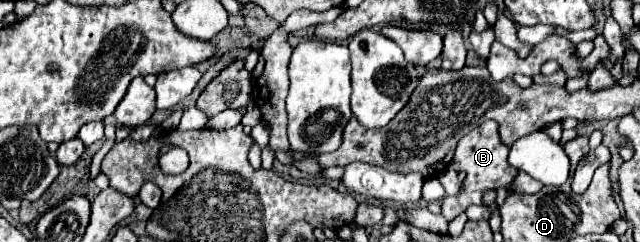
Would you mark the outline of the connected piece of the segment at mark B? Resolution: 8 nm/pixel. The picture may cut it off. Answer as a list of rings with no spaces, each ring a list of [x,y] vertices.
[[[485,121],[483,125],[479,125],[477,129],[473,129],[469,135],[465,135],[459,143],[457,143],[457,151],[453,157],[451,167],[457,171],[465,171],[467,177],[463,179],[461,185],[461,193],[453,195],[453,197],[443,197],[441,203],[441,215],[447,221],[453,221],[459,213],[463,213],[469,205],[483,205],[483,195],[487,191],[497,191],[501,187],[509,187],[513,183],[513,179],[517,177],[519,169],[513,169],[507,161],[509,155],[509,147],[503,145],[499,131],[497,131],[497,123],[495,121]]]

